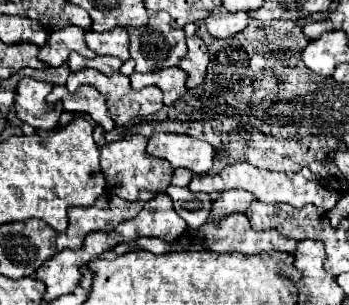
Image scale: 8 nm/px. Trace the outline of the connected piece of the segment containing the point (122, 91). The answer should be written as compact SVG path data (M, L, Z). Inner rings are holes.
M83 69L71 73L65 87L69 91L75 91L79 85L91 85L97 91L103 91L109 115L115 125L125 125L129 123L129 119L135 117L153 115L163 107L163 95L157 87L145 87L141 91L135 91L129 85L129 77L125 77L123 73L113 73L109 77L97 69Z

